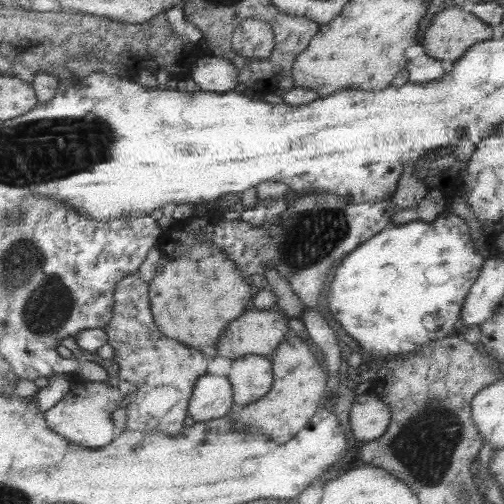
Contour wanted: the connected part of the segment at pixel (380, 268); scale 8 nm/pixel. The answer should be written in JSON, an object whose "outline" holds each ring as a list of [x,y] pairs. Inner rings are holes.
{"outline":[[[443,211],[430,222],[415,220],[396,226],[379,232],[369,240],[369,244],[351,252],[337,267],[326,310],[363,350],[371,356],[375,354],[387,359],[405,352],[416,352],[433,341],[459,332],[461,312],[486,261],[475,250],[467,222],[449,211]]]}

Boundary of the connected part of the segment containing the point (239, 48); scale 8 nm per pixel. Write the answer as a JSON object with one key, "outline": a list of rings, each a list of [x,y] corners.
{"outline":[[[256,18],[243,21],[233,37],[235,52],[250,60],[267,58],[276,45],[273,27]]]}

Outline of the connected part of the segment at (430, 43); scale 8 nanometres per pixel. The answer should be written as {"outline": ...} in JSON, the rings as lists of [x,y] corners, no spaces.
{"outline":[[[447,8],[445,12],[439,12],[432,19],[430,26],[426,29],[426,34],[422,46],[426,49],[426,54],[437,58],[448,65],[456,64],[463,58],[467,51],[479,42],[491,40],[493,38],[493,27],[481,18],[473,14],[469,8]]]}

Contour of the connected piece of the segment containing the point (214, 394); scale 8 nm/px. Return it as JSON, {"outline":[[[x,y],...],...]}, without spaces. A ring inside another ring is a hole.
{"outline":[[[207,372],[197,381],[188,411],[194,422],[205,422],[230,415],[235,408],[230,378]]]}

